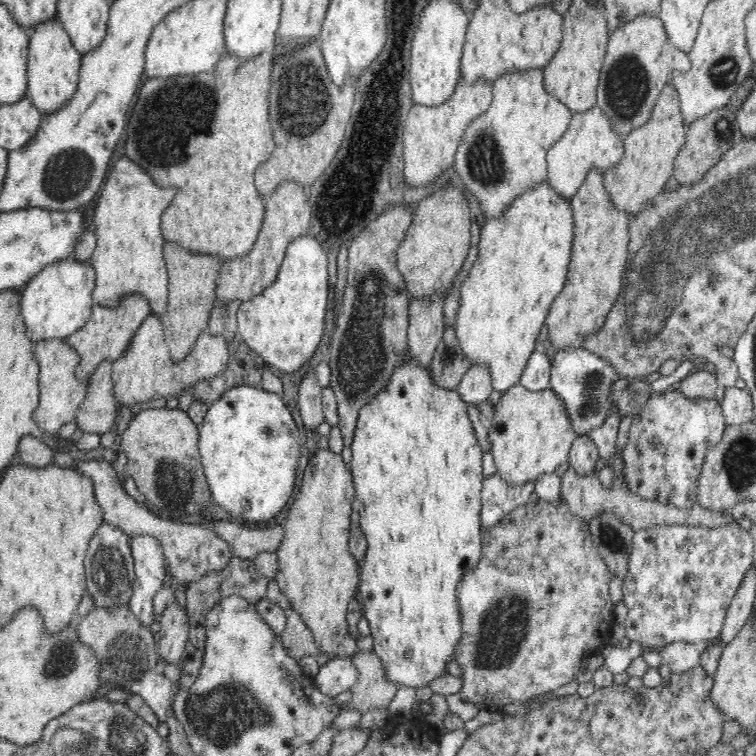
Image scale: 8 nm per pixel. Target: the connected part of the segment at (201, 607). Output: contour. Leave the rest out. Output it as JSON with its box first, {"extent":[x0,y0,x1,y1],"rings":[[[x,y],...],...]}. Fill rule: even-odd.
{"extent":[177,556,270,690],"rings":[[[237,556],[230,558],[231,562],[227,565],[227,568],[220,573],[208,573],[204,574],[200,580],[196,582],[190,582],[185,590],[186,607],[185,612],[188,615],[189,620],[189,634],[188,642],[185,646],[184,654],[182,654],[182,671],[183,674],[177,688],[179,690],[187,689],[192,686],[194,680],[199,675],[200,662],[202,662],[202,656],[204,656],[204,637],[207,612],[220,600],[226,596],[236,596],[236,598],[242,598],[246,600],[246,604],[252,604],[256,606],[257,602],[263,597],[266,597],[267,585],[270,579],[266,578],[263,574],[256,571],[253,559],[246,559]]]}

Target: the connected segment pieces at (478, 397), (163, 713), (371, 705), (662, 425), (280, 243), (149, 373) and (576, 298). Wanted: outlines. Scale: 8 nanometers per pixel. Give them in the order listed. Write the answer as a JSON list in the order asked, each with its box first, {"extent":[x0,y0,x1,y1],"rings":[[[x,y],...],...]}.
[{"extent":[457,363,492,404],"rings":[[[484,363],[472,364],[463,374],[457,390],[460,398],[470,404],[482,404],[492,394],[490,366]]]},{"extent":[130,667,174,739],"rings":[[[159,667],[146,672],[142,671],[140,676],[132,682],[130,690],[133,694],[140,695],[147,706],[154,711],[158,719],[159,735],[166,739],[169,732],[166,718],[174,701],[170,679],[164,677]]]},{"extent":[350,650,398,715],"rings":[[[358,650],[351,659],[358,671],[357,679],[350,688],[352,708],[361,715],[366,714],[368,710],[388,709],[398,686],[388,679],[382,658],[374,650],[371,652]]]},{"extent":[621,390,726,511],"rings":[[[678,390],[650,396],[630,428],[630,440],[621,451],[628,490],[646,501],[688,511],[697,503],[699,476],[707,452],[723,437],[726,422],[715,397],[688,397]]]},{"extent":[216,182,311,302],"rings":[[[282,182],[276,192],[273,191],[265,200],[264,224],[259,230],[256,242],[239,257],[229,257],[221,260],[220,270],[217,274],[216,297],[220,302],[244,302],[254,295],[260,295],[270,283],[277,278],[282,260],[289,242],[297,238],[298,234],[304,235],[310,232],[311,206],[308,197],[308,188],[302,183]]]},{"extent":[113,314,229,406],"rings":[[[150,314],[132,336],[126,352],[113,364],[113,386],[119,406],[132,406],[152,398],[180,396],[184,388],[193,387],[204,378],[221,375],[229,362],[229,344],[222,335],[212,335],[208,330],[197,335],[197,342],[184,359],[172,360],[165,340],[161,316]]]},{"extent":[546,165,629,350],"rings":[[[595,165],[570,199],[574,238],[564,287],[546,318],[550,342],[558,350],[583,348],[584,336],[602,328],[623,289],[624,266],[629,245],[629,215],[607,190],[603,175]]]}]

